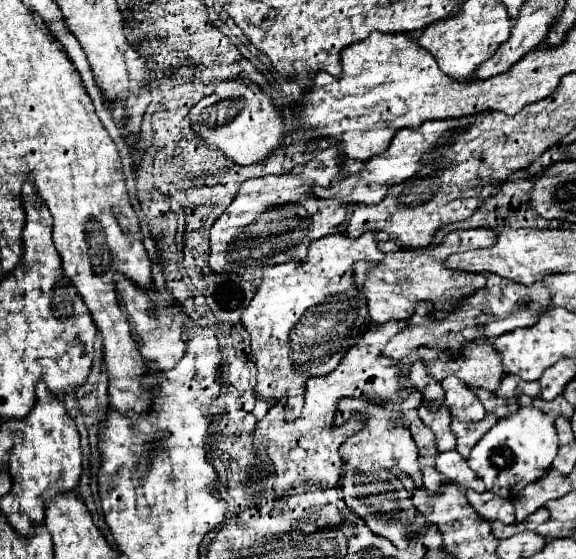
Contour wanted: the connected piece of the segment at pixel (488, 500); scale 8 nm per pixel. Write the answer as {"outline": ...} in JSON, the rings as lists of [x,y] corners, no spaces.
{"outline":[[[468,490],[466,498],[474,506],[474,510],[486,520],[500,520],[504,524],[514,524],[516,522],[512,502],[502,498],[502,496],[494,496],[492,492],[476,494],[474,490]]]}

